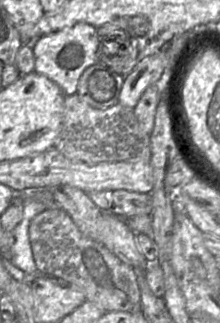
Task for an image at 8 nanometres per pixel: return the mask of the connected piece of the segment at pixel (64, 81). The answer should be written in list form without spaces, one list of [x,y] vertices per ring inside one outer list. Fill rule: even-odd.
[[[76,23],[60,31],[36,38],[32,43],[34,71],[54,81],[66,95],[77,92],[78,80],[85,69],[99,63],[97,28],[88,23]]]

